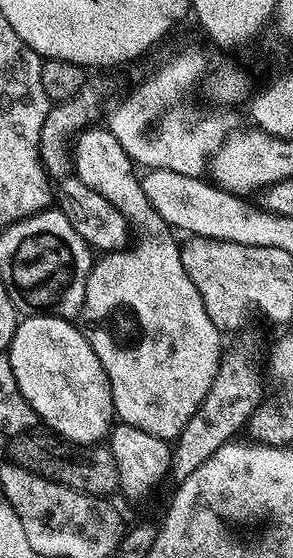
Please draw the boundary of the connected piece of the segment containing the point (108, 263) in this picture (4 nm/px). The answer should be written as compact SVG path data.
M95 126L79 133L76 138L76 143L72 148L72 155L74 157L73 175L78 176L80 182L84 182L84 186L92 186L92 190L96 190L96 194L108 198L108 202L112 202L112 206L116 206L116 210L120 210L120 214L124 214L129 231L133 235L134 232L138 235L138 241L135 244L133 241L129 246L119 248L116 252L99 255L93 261L90 277L86 283L86 293L84 294L84 302L82 303L80 313L80 321L82 320L82 324L80 323L80 331L82 337L90 343L92 350L96 354L96 358L100 358L100 366L104 366L104 374L108 374L115 417L121 423L131 424L140 430L148 430L148 434L156 434L156 438L173 442L178 439L178 435L182 433L184 426L188 426L192 414L196 414L196 410L204 402L204 398L216 378L218 363L224 355L224 347L222 348L222 340L224 340L223 333L218 332L216 326L212 326L212 318L208 318L208 310L204 310L204 302L200 298L200 290L196 290L196 286L192 286L192 278L188 278L188 274L184 274L182 249L179 241L177 239L174 241L175 233L172 231L170 225L164 222L164 218L160 218L160 214L152 206L152 202L148 202L148 194L144 194L141 179L137 175L134 177L134 171L136 171L134 161L131 160L130 155L124 150L124 146L120 146L120 142L116 142L116 138L110 133L109 127Z

